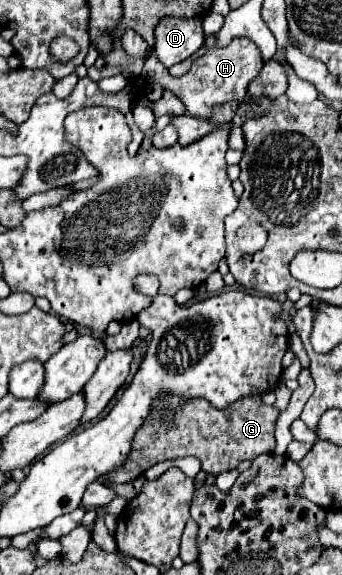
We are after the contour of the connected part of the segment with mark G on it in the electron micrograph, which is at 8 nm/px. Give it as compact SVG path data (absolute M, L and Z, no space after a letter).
M261 395L241 397L225 411L213 409L205 399L181 401L177 397L161 397L157 409L149 413L149 421L141 427L141 433L137 433L137 441L133 441L133 453L129 453L125 469L109 473L107 479L113 483L129 483L159 461L173 461L189 455L201 461L201 471L205 473L217 475L221 471L237 469L241 461L275 451L277 417L279 411L273 405L263 403Z

